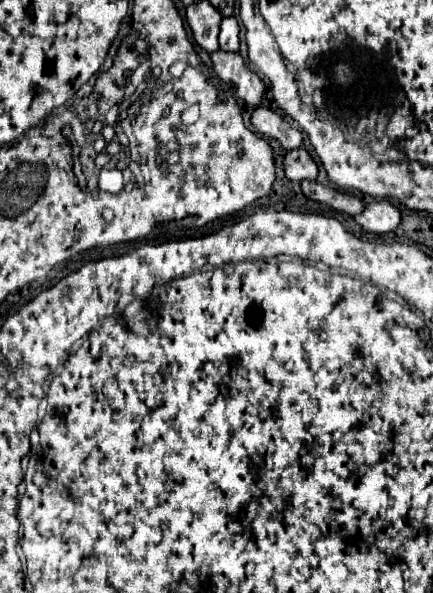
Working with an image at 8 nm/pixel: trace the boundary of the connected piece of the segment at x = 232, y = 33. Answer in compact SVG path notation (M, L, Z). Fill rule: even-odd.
M228 16L222 20L220 26L220 48L228 52L238 52L238 22L234 16Z

